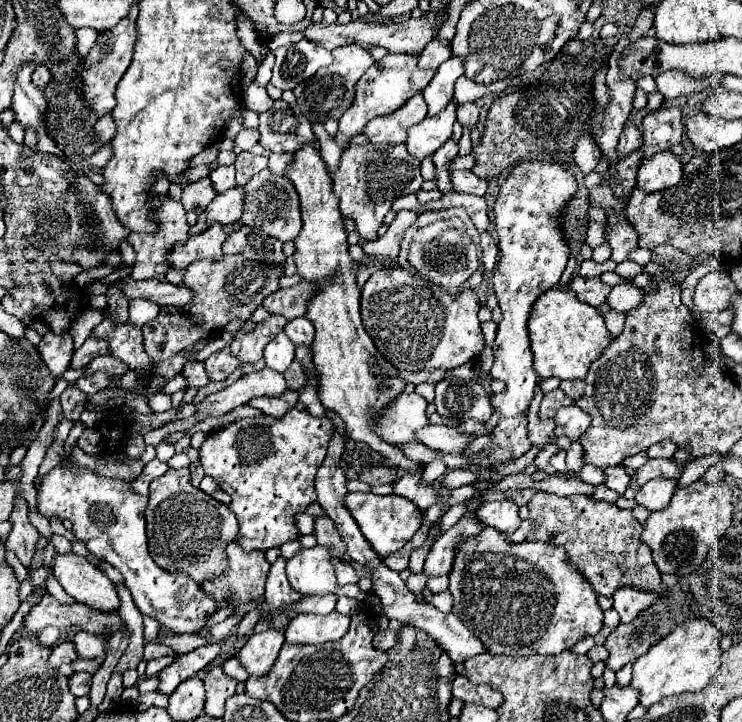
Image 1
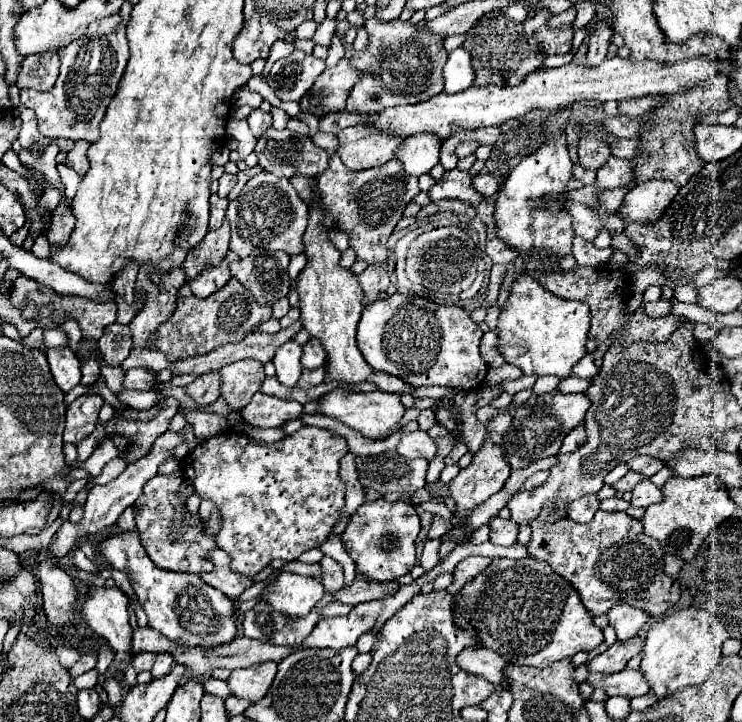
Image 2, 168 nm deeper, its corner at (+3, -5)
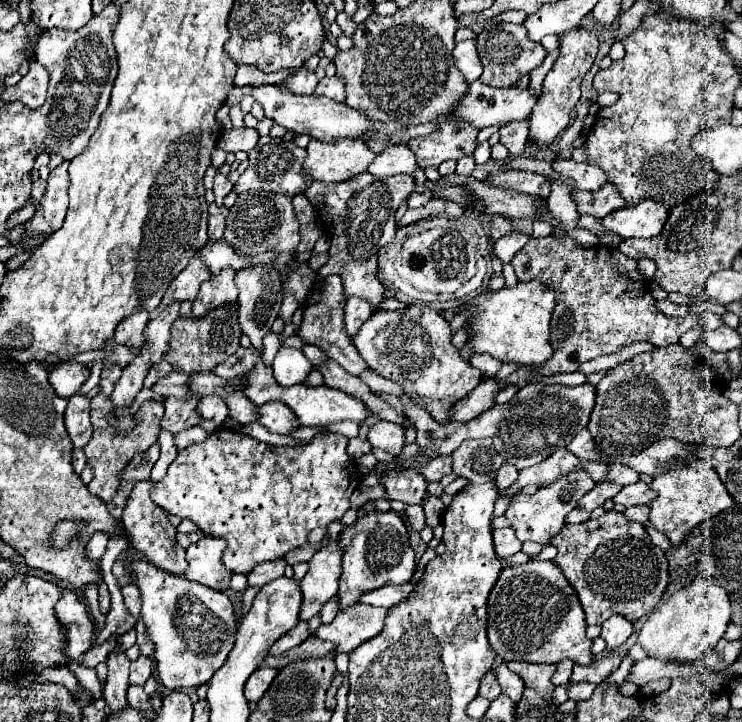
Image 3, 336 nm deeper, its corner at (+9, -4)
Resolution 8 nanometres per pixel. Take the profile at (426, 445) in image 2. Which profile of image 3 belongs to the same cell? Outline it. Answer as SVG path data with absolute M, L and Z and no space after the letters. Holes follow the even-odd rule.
M379 421L369 429L369 441L373 447L379 447L389 455L399 457L405 447L405 429L395 423Z

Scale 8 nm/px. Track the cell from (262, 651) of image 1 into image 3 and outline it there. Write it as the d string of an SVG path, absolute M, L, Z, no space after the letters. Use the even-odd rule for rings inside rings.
M271 667L255 669L255 673L251 673L251 677L247 679L247 685L245 685L247 701L257 703L263 697L263 693L267 691L267 687L271 685L271 681L275 679L275 675L277 675L277 669L271 669Z

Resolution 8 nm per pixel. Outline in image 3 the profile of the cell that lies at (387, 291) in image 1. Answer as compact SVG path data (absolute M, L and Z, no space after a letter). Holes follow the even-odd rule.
M405 307L405 311L375 311L353 337L353 345L357 347L363 361L385 379L391 379L409 395L419 395L423 403L427 401L431 417L439 423L439 407L453 405L465 395L469 395L483 379L483 373L471 367L469 361L461 357L461 351L453 345L453 333L449 321L429 309L423 307L413 313L413 307Z

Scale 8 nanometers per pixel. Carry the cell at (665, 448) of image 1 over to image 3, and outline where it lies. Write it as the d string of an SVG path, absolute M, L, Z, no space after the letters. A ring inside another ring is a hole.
M613 463L613 465L609 465L609 477L607 477L607 481L615 481L615 483L619 483L623 487L623 485L629 485L629 483L637 483L639 481L639 473L633 471L627 465Z

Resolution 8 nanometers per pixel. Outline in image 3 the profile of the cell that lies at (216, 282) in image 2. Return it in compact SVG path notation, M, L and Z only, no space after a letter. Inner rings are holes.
M227 267L219 275L213 275L209 281L201 283L199 293L193 301L193 315L203 315L217 305L235 301L237 301L237 289L233 283L233 271L231 267Z

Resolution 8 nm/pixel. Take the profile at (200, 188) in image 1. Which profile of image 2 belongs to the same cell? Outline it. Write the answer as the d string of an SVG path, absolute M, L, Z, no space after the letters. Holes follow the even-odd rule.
M217 194L211 196L211 220L209 220L209 230L217 230L225 218L225 210L227 210L229 200L227 198L219 198Z

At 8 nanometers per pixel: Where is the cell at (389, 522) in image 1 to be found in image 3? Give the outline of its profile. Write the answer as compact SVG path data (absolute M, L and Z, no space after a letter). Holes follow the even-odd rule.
M371 511L349 527L343 527L337 543L343 547L341 579L339 579L339 603L341 609L357 603L359 595L383 585L407 583L415 571L415 553L409 543L407 527L395 511Z

